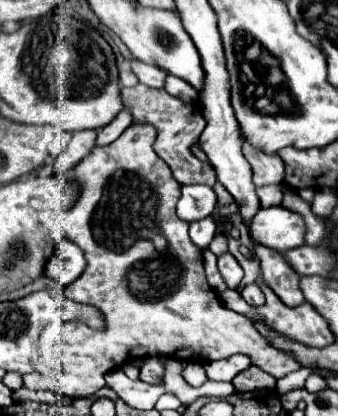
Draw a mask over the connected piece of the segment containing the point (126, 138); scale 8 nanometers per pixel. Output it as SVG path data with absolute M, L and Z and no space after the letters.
M131 124L115 142L93 148L93 152L75 166L73 178L81 182L81 194L73 208L65 214L63 230L67 240L75 242L85 252L87 270L83 272L83 276L79 276L79 280L63 288L63 292L75 302L97 306L107 318L107 330L95 332L79 322L65 324L61 338L71 338L71 344L65 344L61 348L59 376L65 374L69 380L61 382L59 376L41 376L39 372L33 372L25 374L25 388L53 390L69 398L93 396L105 386L103 376L109 370L123 366L125 362L129 362L129 358L145 358L147 354L201 364L233 354L245 354L253 360L253 364L275 378L283 378L285 374L301 368L293 356L271 348L271 344L267 344L267 340L263 340L263 336L255 332L247 316L223 306L217 292L207 284L201 250L191 242L187 234L189 224L179 220L175 214L181 184L173 178L171 168L157 156L153 148L155 140L157 132L151 124Z

